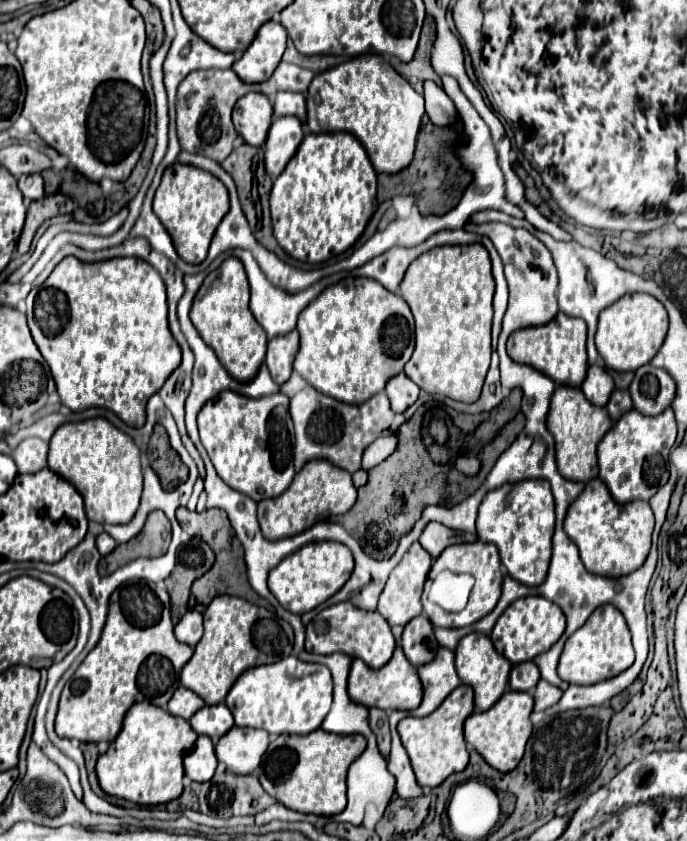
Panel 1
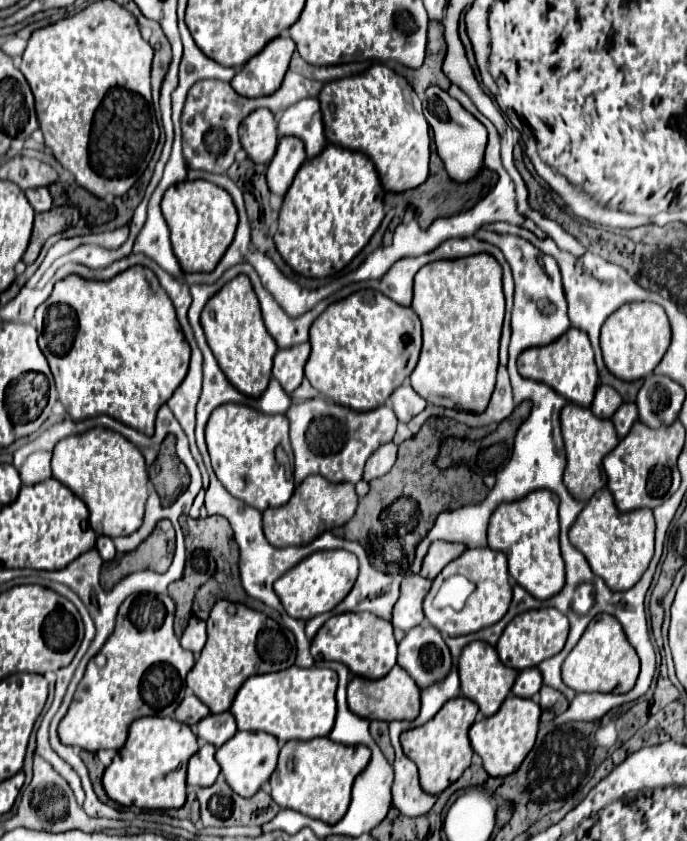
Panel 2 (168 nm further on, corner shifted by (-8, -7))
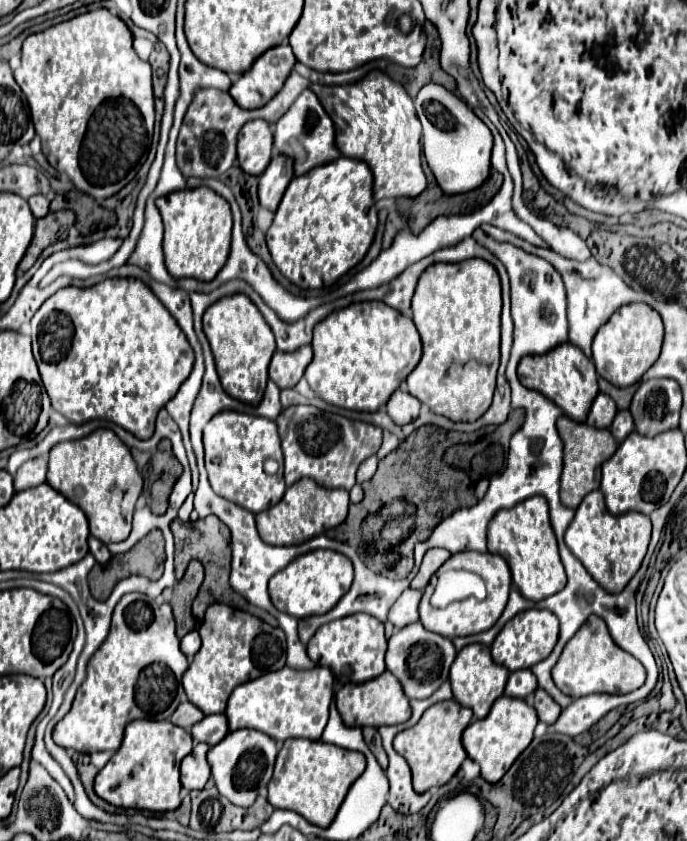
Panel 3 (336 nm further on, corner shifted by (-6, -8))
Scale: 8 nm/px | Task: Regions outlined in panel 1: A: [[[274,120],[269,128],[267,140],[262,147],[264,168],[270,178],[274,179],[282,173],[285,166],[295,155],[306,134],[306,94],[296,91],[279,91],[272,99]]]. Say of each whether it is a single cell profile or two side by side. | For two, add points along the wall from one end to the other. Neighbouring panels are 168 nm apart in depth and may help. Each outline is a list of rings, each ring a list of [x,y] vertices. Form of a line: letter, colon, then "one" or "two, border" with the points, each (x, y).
A: two, border (274, 118), (285, 114), (292, 114), (304, 125)

